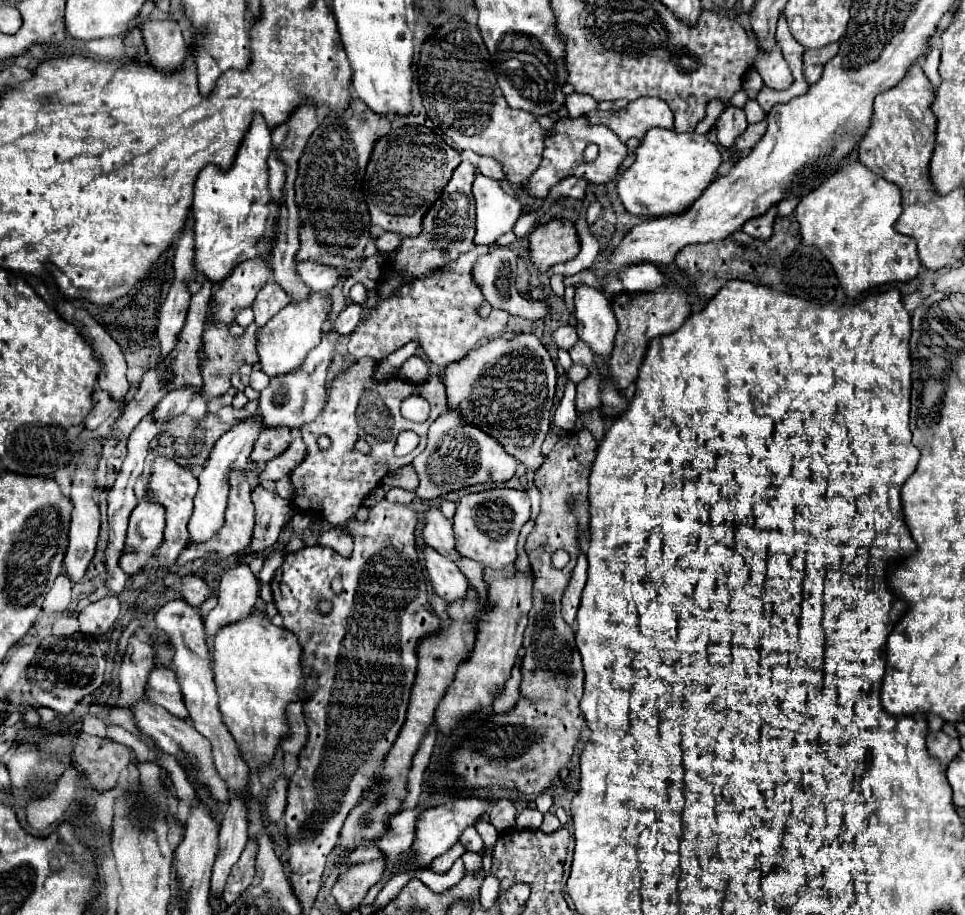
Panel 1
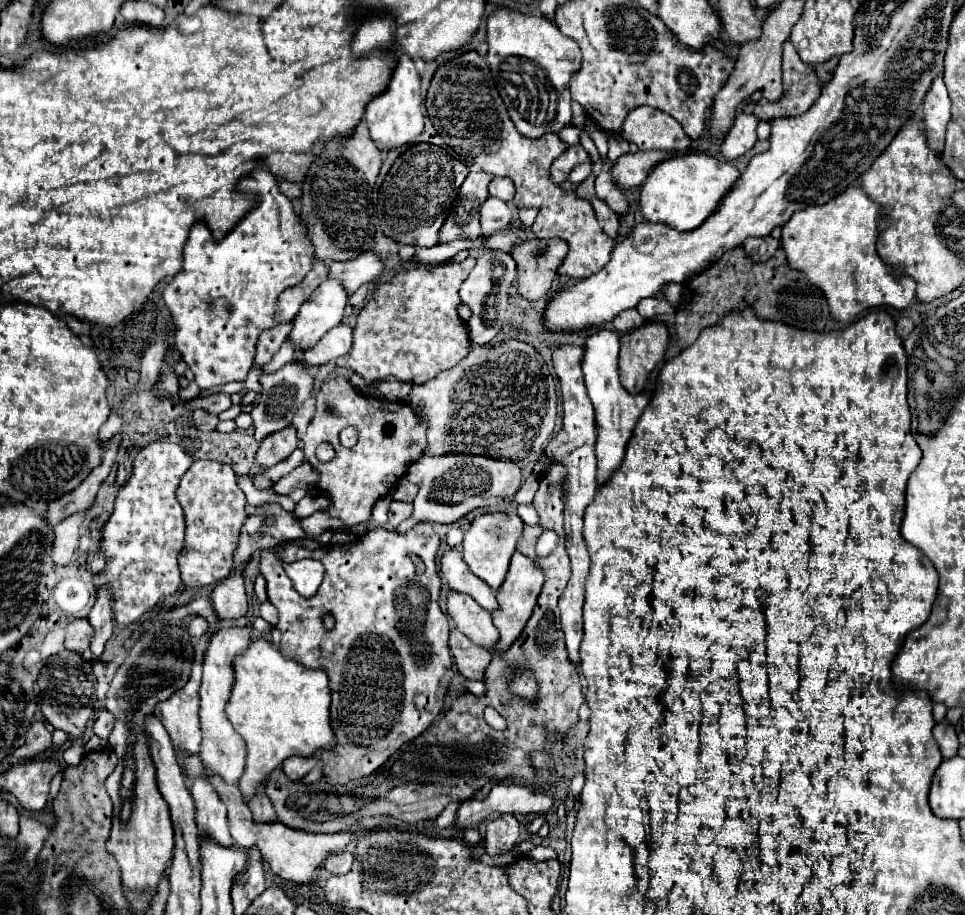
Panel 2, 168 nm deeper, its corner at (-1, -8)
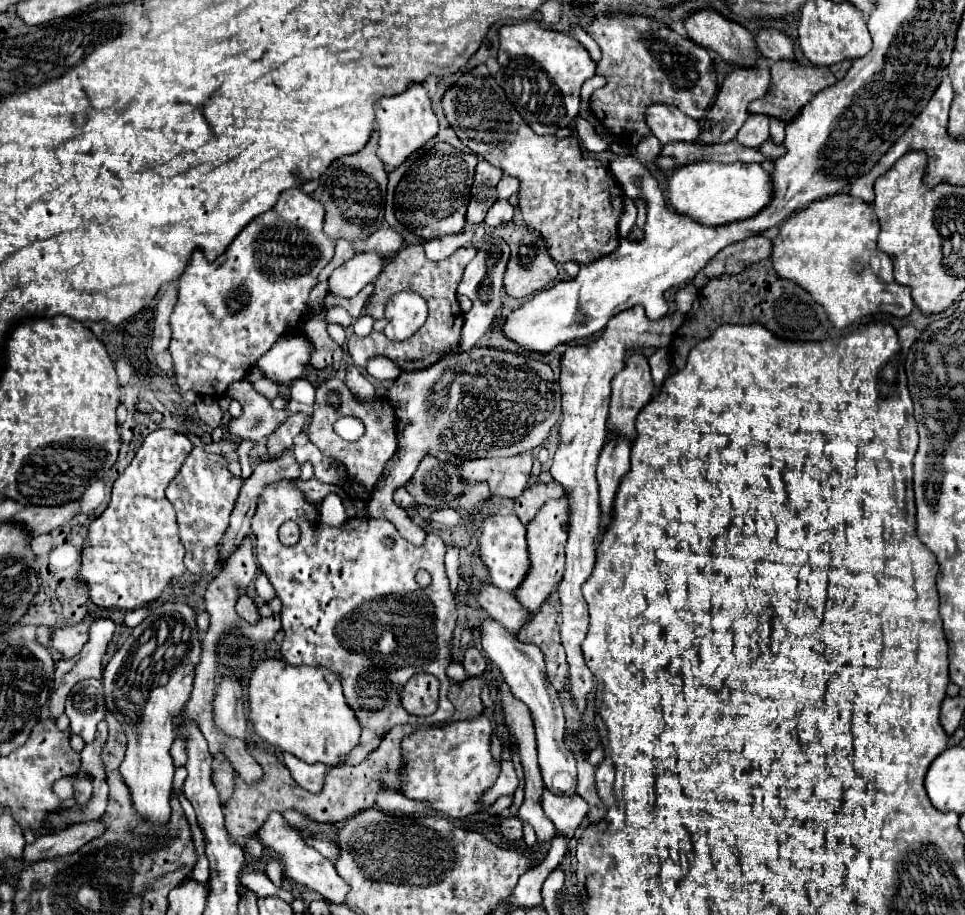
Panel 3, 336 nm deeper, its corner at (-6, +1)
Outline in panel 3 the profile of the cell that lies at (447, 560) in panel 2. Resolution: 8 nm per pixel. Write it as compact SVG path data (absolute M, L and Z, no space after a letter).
M482 585L476 597L482 609L492 619L496 619L504 629L508 629L512 635L518 635L522 625L530 617L528 609L524 609L524 605L520 605L512 593L504 593L502 589L496 589L494 585Z

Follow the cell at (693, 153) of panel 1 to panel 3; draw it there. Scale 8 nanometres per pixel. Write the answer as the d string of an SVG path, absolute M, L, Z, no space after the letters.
M694 161L676 169L668 179L668 197L672 207L702 225L728 225L732 221L750 219L768 207L772 195L772 175L758 163Z

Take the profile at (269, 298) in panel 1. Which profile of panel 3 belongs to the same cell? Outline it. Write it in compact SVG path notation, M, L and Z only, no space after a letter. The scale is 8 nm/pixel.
M340 239L338 241L338 245L336 245L336 253L334 253L334 257L332 257L332 261L322 269L322 273L320 273L320 277L318 277L318 281L322 283L322 281L328 281L328 277L332 275L332 271L336 269L336 267L340 267L342 263L346 263L350 257L354 257L356 255L356 251L354 251L354 245L350 243L350 241L344 241L344 239Z

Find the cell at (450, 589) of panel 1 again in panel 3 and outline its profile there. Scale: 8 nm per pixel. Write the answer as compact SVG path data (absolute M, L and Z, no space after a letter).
M486 619L482 625L482 647L484 647L484 655L500 669L500 673L502 673L504 681L508 683L508 687L512 689L514 697L518 697L522 703L526 703L532 713L534 727L536 727L536 739L538 739L538 763L540 763L544 787L548 787L548 791L556 793L556 795L574 795L576 781L578 781L576 759L564 745L566 721L564 721L558 693L546 679L542 651L536 645L520 643L494 619Z

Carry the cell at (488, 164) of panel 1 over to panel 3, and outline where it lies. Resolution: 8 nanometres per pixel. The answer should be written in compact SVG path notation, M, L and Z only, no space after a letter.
M504 175L504 179L498 183L498 199L510 199L512 195L518 193L518 187L520 187L518 179Z

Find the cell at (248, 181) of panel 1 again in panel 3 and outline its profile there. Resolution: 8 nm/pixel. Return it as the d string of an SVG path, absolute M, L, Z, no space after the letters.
M286 189L284 193L280 193L278 203L266 211L264 215L258 215L254 221L250 221L240 235L232 241L232 245L228 247L226 253L222 253L214 263L208 263L204 253L196 251L184 271L184 275L178 279L178 301L174 307L174 313L170 317L170 327L172 327L172 341L170 341L170 353L172 353L172 361L174 361L174 379L176 385L182 391L196 391L198 395L210 395L210 397L224 397L226 389L230 383L234 381L242 381L246 377L246 373L256 365L258 357L262 357L280 337L294 333L298 329L298 323L302 321L302 317L306 315L306 303L308 303L308 295L310 291L316 287L316 275L324 269L324 265L328 265L328 261L334 255L334 247L336 241L328 239L322 233L322 225L324 225L324 207L314 201L310 195L306 195L302 189Z

